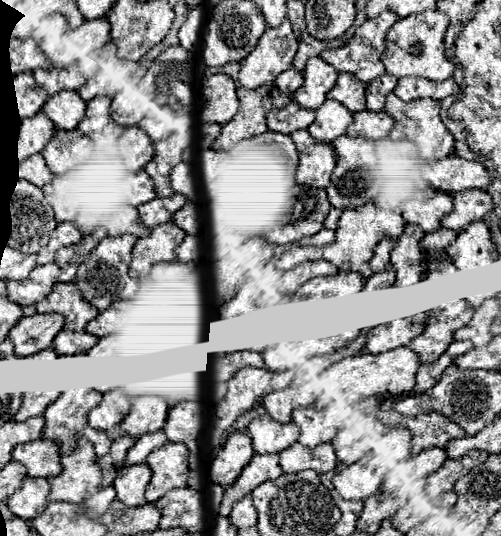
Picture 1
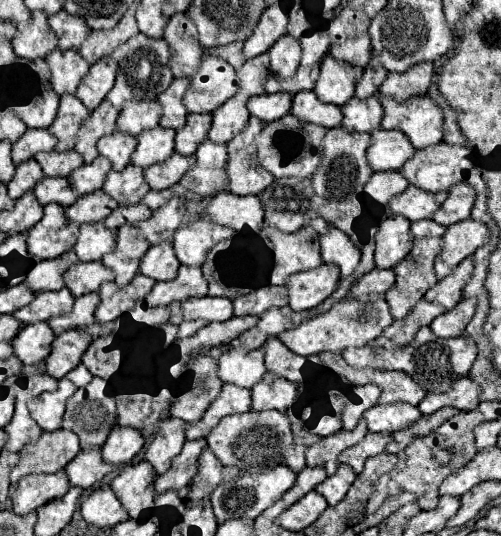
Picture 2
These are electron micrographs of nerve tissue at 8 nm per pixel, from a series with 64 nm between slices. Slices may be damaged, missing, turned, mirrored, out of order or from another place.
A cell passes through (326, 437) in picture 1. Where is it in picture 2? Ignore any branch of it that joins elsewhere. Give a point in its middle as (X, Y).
(280, 361)

